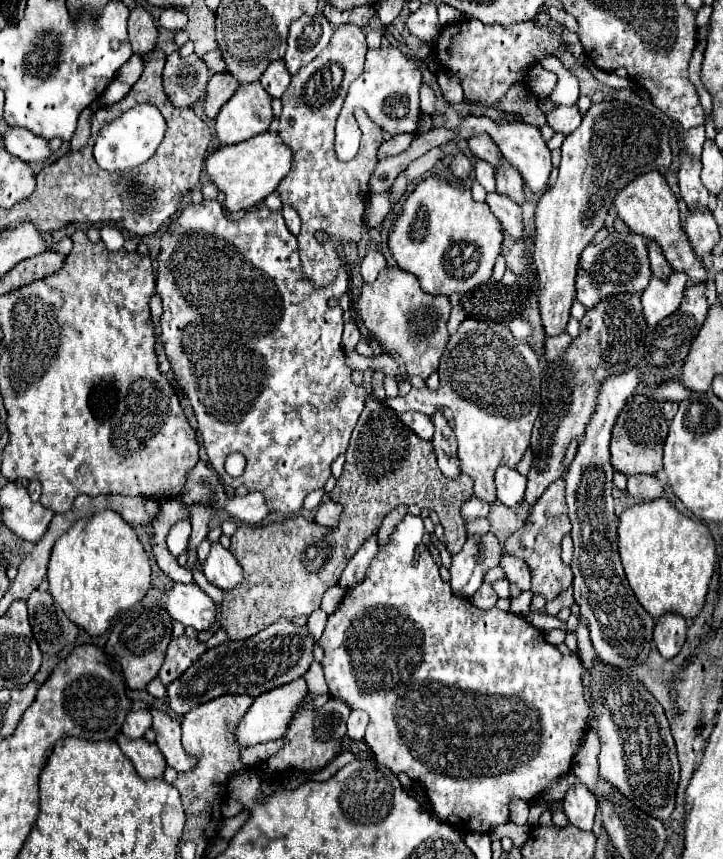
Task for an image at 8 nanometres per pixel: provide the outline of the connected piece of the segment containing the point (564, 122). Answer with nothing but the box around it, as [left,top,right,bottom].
[548,106,582,136]

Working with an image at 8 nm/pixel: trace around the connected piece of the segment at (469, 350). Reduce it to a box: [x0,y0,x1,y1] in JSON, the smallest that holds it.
[382,318,540,520]

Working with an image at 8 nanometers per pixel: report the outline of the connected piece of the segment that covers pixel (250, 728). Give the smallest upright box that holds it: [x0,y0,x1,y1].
[236,678,308,748]

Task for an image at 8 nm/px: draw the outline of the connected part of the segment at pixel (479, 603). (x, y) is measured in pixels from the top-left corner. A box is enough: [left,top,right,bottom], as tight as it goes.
[470,584,498,610]

